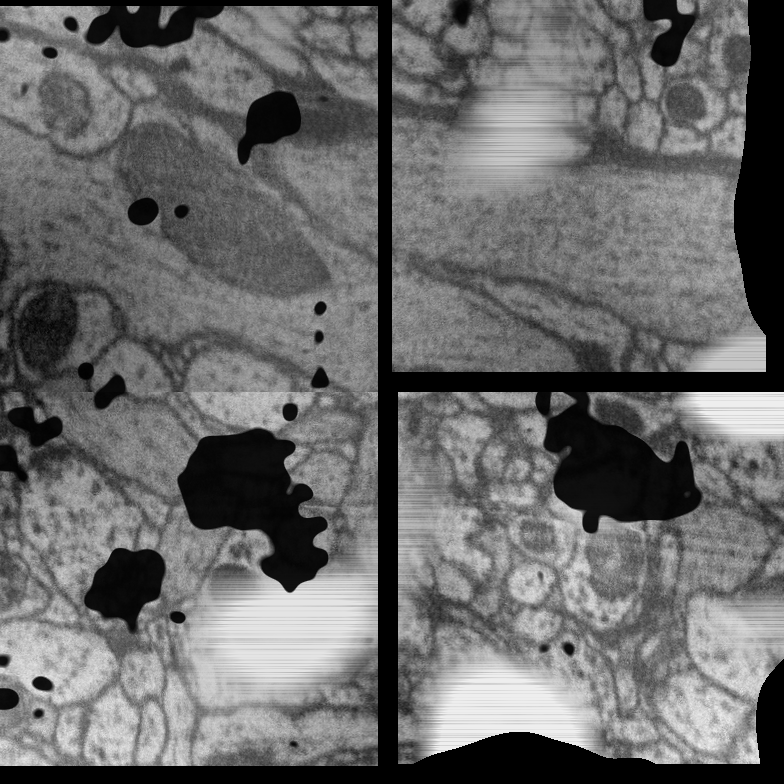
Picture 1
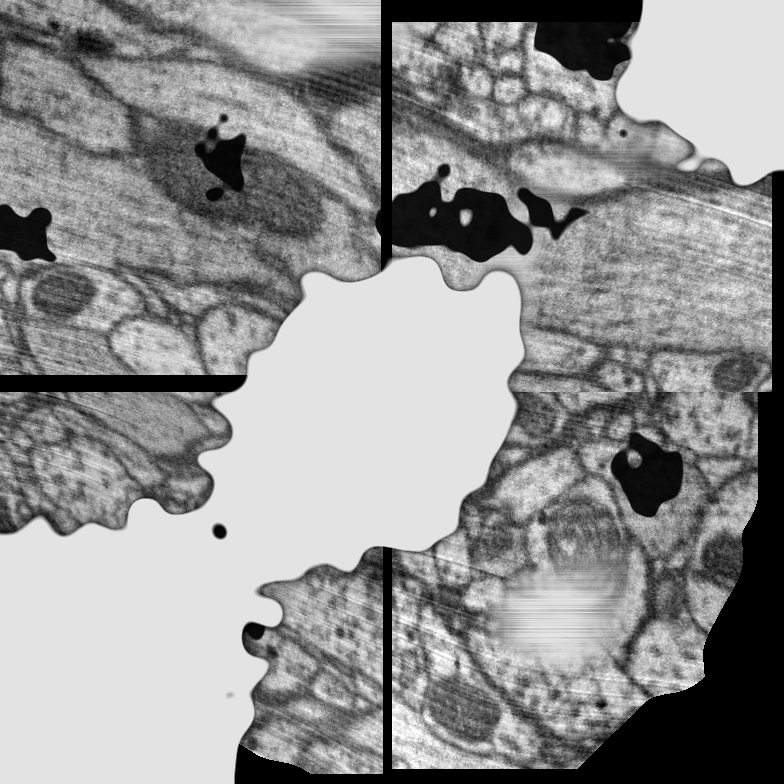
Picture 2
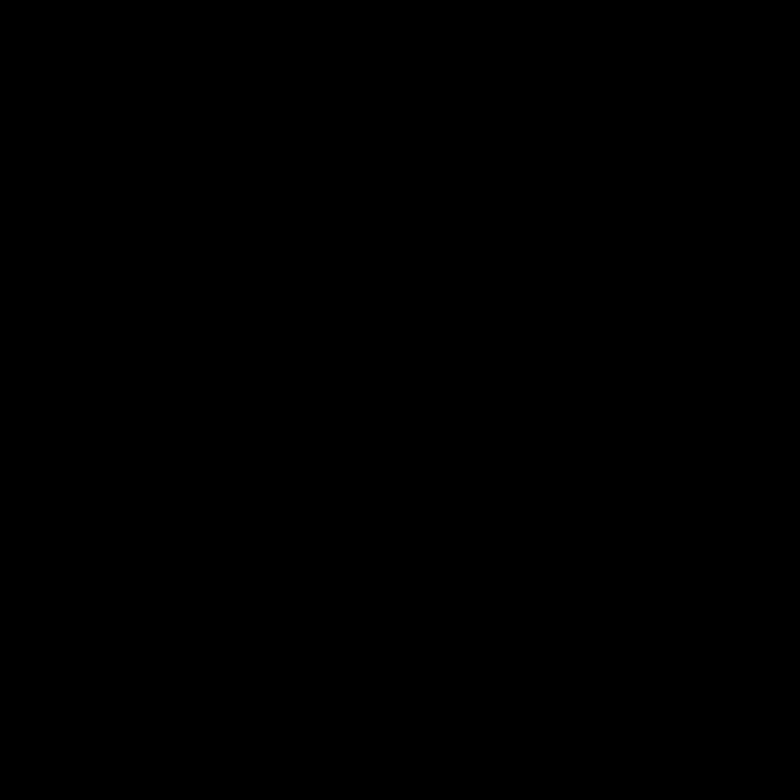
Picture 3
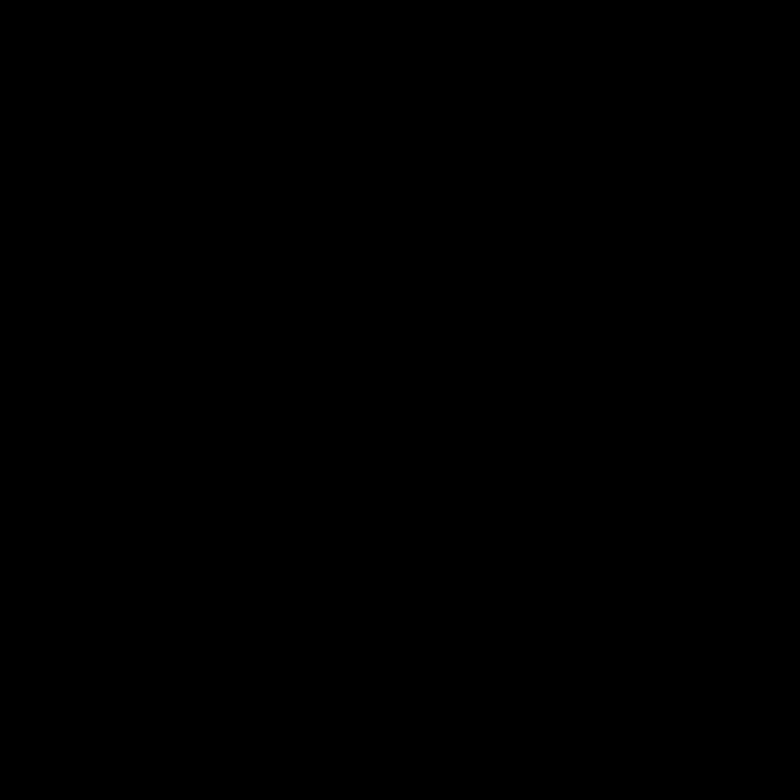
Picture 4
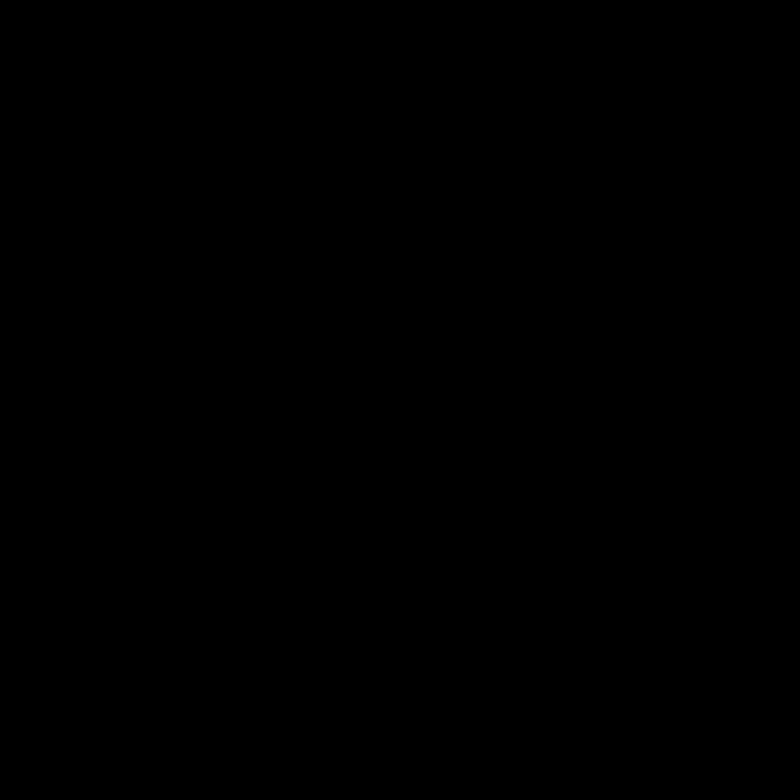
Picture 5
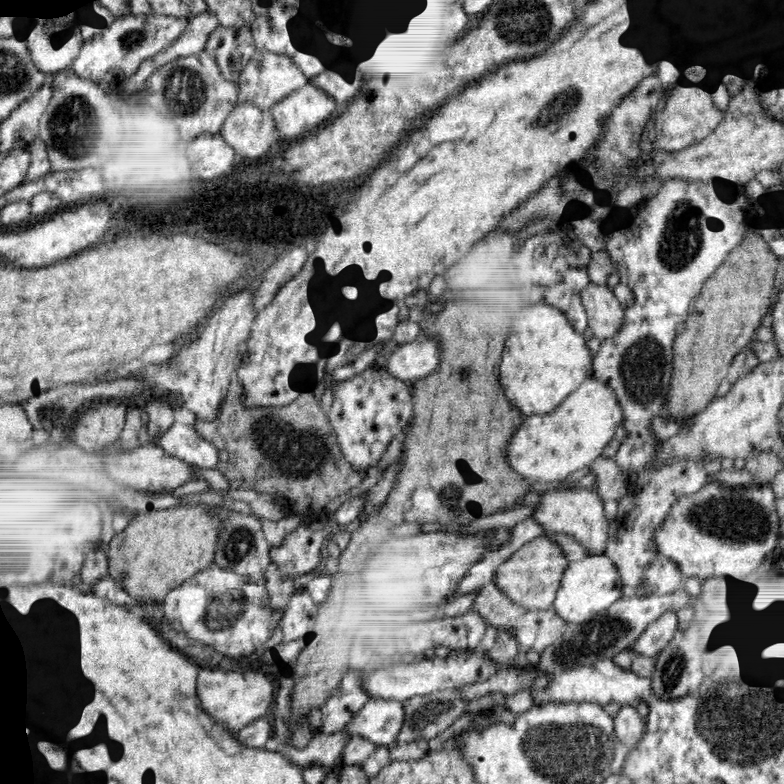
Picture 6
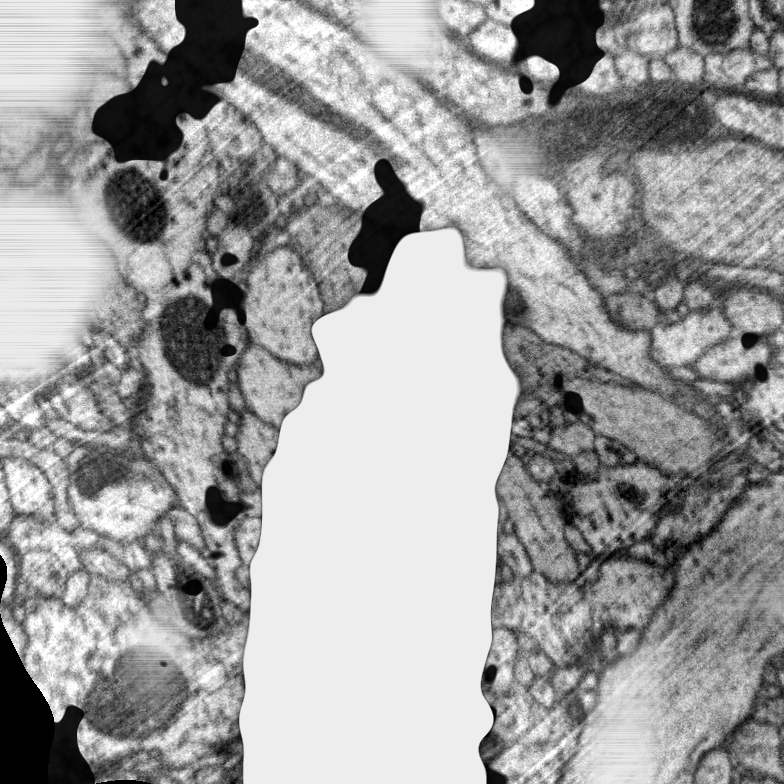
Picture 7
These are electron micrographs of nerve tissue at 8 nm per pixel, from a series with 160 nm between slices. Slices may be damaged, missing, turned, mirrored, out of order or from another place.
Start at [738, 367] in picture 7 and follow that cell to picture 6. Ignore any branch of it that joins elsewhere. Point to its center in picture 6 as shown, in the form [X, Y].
[150, 468]

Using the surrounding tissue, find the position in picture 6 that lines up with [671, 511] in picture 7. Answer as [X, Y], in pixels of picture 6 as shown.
[197, 621]

